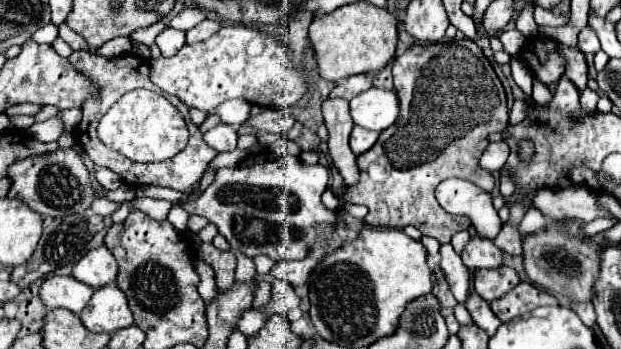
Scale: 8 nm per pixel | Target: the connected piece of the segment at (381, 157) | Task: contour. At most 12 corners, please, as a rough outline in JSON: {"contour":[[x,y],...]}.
{"contour":[[469,38],[393,64],[399,118],[343,202],[441,244],[469,230],[435,188],[471,178],[505,90]]}

